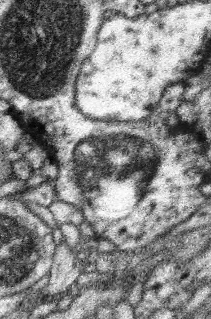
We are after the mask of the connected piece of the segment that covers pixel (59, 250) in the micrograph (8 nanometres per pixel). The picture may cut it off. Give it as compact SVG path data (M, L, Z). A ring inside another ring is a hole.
M66 242L56 247L53 265L49 272L50 283L45 287L48 290L46 300L59 299L69 292L74 283L77 283L84 266L82 261L76 259L75 255L76 253Z

